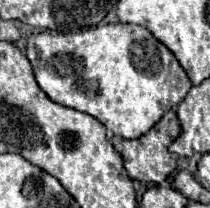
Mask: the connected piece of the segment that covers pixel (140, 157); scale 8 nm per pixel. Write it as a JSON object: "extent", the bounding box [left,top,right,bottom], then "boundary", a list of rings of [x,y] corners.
{"extent":[111,110,181,184],"boundary":[[[169,110],[145,136],[137,138],[137,140],[125,140],[119,136],[113,136],[111,142],[115,146],[115,150],[123,156],[125,160],[125,170],[129,172],[129,176],[133,180],[139,182],[153,182],[153,184],[163,184],[167,180],[167,176],[177,168],[175,160],[171,158],[167,146],[181,134],[181,126],[179,126],[179,118],[175,114],[175,110]]]}

